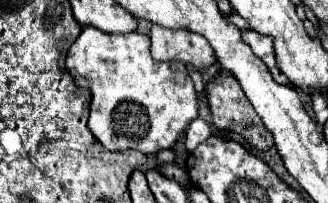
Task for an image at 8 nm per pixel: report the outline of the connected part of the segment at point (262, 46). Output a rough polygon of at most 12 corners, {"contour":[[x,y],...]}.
{"contour":[[243,31],[243,41],[271,69],[277,83],[293,87],[275,63],[273,39]]}

